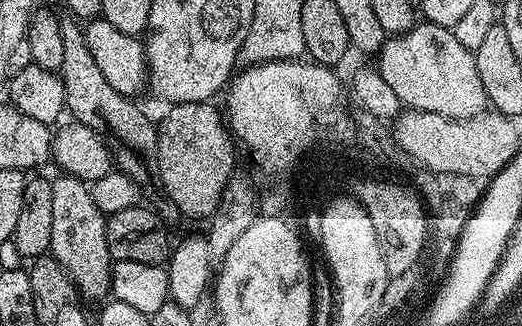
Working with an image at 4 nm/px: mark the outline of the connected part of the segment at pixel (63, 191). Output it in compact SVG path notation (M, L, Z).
M59 175L59 178L51 181L51 186L53 187L53 239L49 250L50 256L69 275L69 279L79 290L80 298L88 302L89 300L102 302L111 292L113 264L107 246L107 217L93 203L93 195L88 182L81 180L80 177Z

